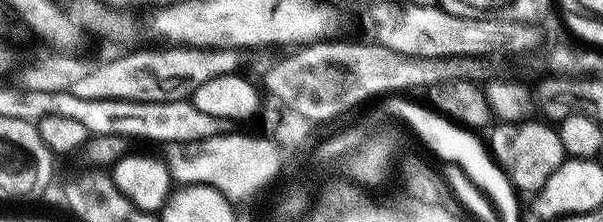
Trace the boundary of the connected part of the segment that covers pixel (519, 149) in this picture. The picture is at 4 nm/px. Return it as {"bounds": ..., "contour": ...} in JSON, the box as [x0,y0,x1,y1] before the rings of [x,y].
{"bounds":[488,121,568,192],"contour":[[[534,121],[503,122],[495,125],[496,128],[491,132],[490,140],[488,139],[490,154],[518,192],[538,191],[544,180],[548,180],[548,176],[552,176],[552,172],[556,172],[556,168],[560,168],[560,164],[568,157],[564,152],[564,144],[560,144],[557,129],[545,121]]]}

